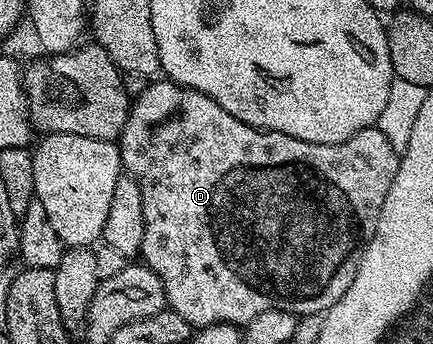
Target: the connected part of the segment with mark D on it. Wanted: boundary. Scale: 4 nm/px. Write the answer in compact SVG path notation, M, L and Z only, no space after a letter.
M159 81L150 83L137 98L135 95L118 145L121 164L127 177L133 178L142 192L144 227L139 257L143 265L152 269L158 280L162 280L164 296L171 310L178 312L178 316L182 316L182 320L186 320L194 328L214 324L243 328L250 320L254 320L254 316L262 316L262 312L285 310L297 316L323 314L325 310L338 304L338 300L346 296L346 288L354 284L354 276L358 272L364 249L368 247L378 228L378 216L382 212L382 204L386 204L386 192L390 192L390 184L394 184L394 176L400 167L400 155L390 144L390 140L386 140L386 136L382 136L378 128L363 130L350 136L350 140L342 140L338 144L310 144L282 132L255 130L250 124L230 116L230 112L226 112L222 104L210 100L210 96L180 86L177 82Z

